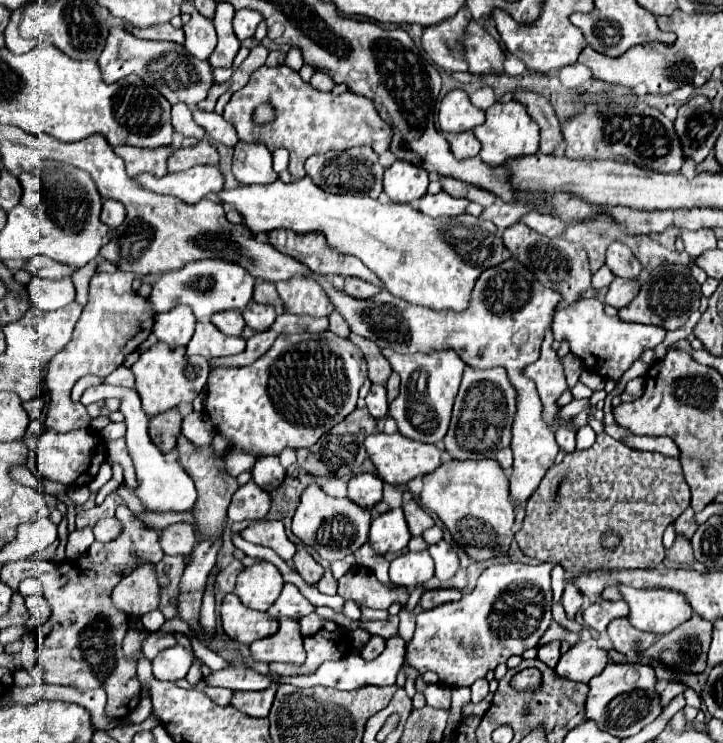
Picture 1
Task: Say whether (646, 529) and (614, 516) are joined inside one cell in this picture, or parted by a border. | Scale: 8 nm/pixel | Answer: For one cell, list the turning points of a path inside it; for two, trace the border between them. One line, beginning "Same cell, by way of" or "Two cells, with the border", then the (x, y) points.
Same cell, by way of (619, 526)

